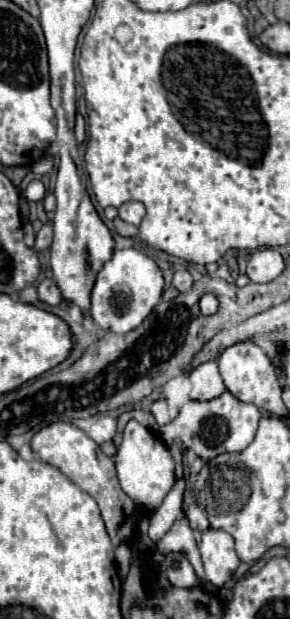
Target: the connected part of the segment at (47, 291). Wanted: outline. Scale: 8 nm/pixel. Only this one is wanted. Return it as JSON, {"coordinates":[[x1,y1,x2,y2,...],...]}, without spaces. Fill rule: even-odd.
{"coordinates":[[46,278,46,280,40,282,40,286,38,286,38,298,44,304,48,304,48,306,58,306,62,302,62,296,58,292,58,286,50,278]]}

